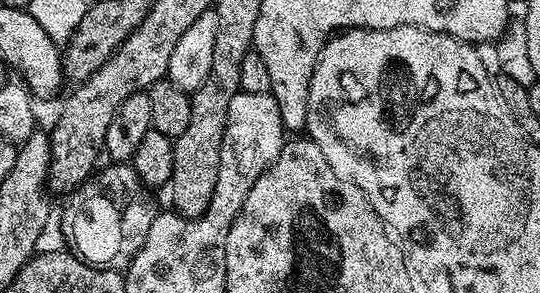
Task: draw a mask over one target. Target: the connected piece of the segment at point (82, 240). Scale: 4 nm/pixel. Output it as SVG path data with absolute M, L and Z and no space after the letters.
M107 164L101 170L68 197L72 198L61 213L63 237L66 245L90 266L123 272L135 259L137 252L141 252L157 207L151 199L152 191L139 181L134 165Z

